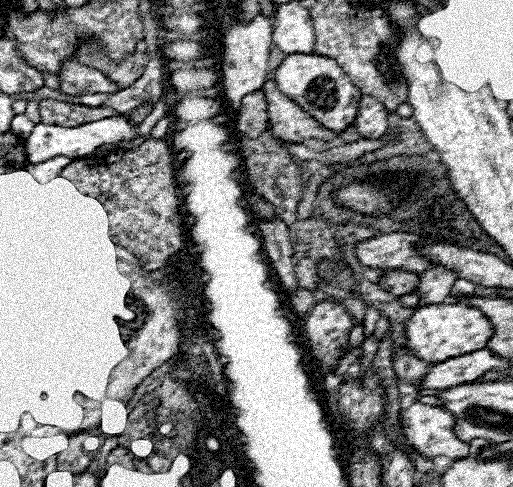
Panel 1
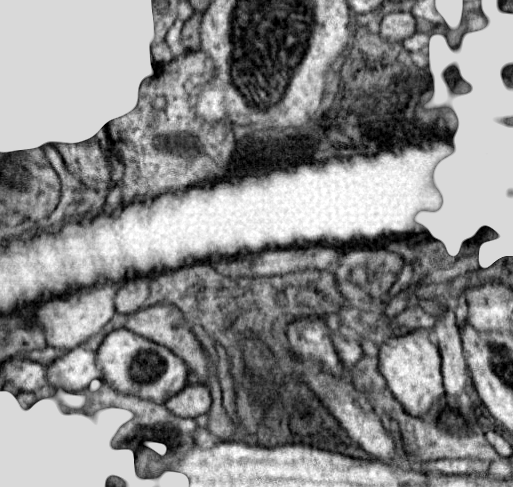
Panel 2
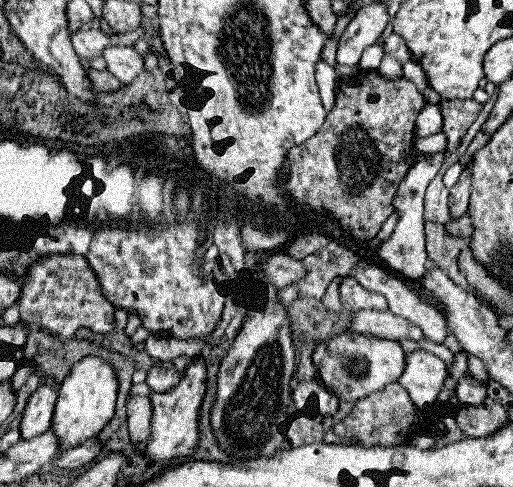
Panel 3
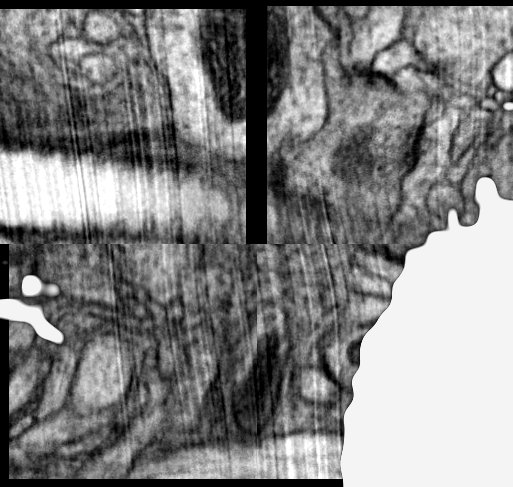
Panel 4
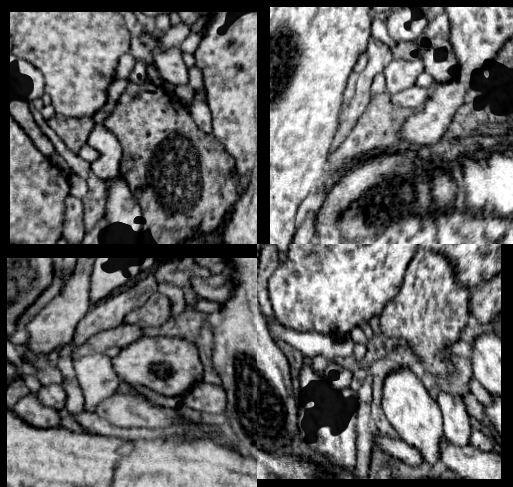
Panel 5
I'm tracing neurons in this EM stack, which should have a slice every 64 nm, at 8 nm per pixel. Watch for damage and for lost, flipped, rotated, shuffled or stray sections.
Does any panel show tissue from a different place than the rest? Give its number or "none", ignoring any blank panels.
none

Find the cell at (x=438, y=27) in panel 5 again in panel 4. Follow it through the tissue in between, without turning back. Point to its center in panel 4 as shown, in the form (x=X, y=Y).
(x=46, y=26)

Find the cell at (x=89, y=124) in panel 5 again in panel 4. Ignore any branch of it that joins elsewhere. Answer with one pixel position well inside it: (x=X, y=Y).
(x=473, y=123)

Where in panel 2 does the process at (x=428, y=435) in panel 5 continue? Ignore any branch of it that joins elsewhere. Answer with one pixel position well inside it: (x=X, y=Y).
(x=410, y=366)

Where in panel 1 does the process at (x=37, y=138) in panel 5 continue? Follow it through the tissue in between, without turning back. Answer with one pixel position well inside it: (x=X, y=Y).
(x=7, y=71)

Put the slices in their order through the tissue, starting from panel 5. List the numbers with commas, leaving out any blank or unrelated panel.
5, 3, 4, 1, 2

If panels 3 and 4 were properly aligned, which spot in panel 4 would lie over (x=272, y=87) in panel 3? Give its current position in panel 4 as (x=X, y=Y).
(x=279, y=87)

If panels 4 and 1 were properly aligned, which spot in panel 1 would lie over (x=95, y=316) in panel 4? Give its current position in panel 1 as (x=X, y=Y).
(x=406, y=364)

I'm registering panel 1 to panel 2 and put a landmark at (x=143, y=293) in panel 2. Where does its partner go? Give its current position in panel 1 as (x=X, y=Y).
(x=253, y=121)

